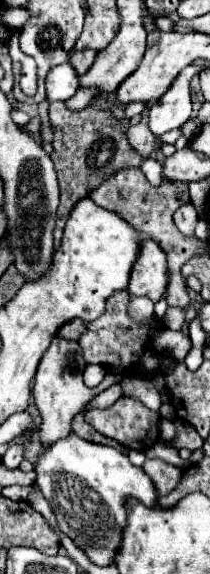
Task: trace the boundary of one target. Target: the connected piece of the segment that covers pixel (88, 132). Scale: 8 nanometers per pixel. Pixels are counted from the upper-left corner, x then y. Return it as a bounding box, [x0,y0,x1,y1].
[49,101,141,249]

